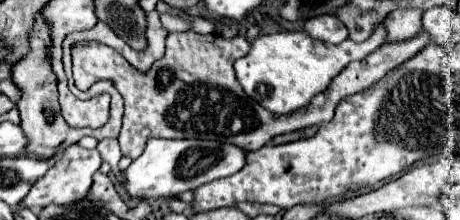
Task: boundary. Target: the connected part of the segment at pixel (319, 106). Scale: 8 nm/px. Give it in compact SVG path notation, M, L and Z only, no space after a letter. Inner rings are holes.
M192 30L186 32L170 32L166 38L166 56L152 64L150 70L140 72L126 62L122 54L104 46L100 42L76 42L72 46L72 72L74 82L80 90L86 90L98 80L114 82L114 88L124 98L124 122L118 136L120 148L124 156L138 158L144 142L148 138L200 138L200 140L216 140L240 146L242 150L262 148L278 134L302 130L306 126L330 122L334 116L336 104L352 96L382 76L388 70L400 66L424 46L430 44L426 32L420 32L416 38L386 42L368 58L358 62L350 62L332 82L330 86L312 98L312 104L300 108L286 116L276 116L264 110L260 104L252 102L236 82L234 76L234 60L248 54L248 40L244 36L224 38L220 34L196 34Z

